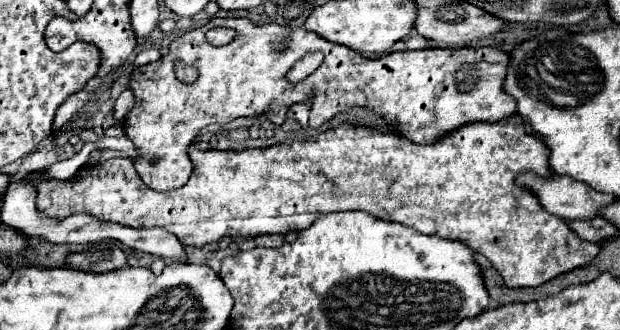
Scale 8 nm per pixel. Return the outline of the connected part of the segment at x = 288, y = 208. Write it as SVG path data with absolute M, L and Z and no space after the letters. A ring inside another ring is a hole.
M513 114L513 116L509 116L505 120L499 120L499 122L493 122L493 124L489 124L489 122L467 124L463 128L451 132L449 136L441 138L439 142L431 144L431 146L415 144L415 142L411 142L411 140L399 136L399 134L375 132L375 130L369 130L369 128L355 128L355 126L339 126L337 130L319 134L317 138L311 138L311 140L283 142L283 144L275 144L275 146L263 148L263 150L241 150L241 152L205 150L205 152L201 152L199 148L189 146L189 158L193 162L193 174L191 174L191 180L183 188L179 188L179 190L155 192L155 190L147 188L143 184L143 180L139 180L139 174L135 172L135 166L133 166L131 158L113 158L113 160L107 160L103 164L97 164L95 168L81 168L81 176L75 182L63 182L63 180L39 182L37 184L37 210L45 212L49 216L55 216L55 218L65 218L65 216L71 216L75 212L87 212L87 214L93 214L99 220L123 224L123 226L129 226L129 228L153 228L153 226L157 226L157 228L165 228L167 232L175 234L183 246L205 246L205 244L217 242L223 236L231 236L231 238L247 238L247 236L251 236L251 238L255 238L255 236L261 236L261 234L287 234L291 230L301 232L301 230L309 228L315 222L315 218L319 218L321 214L363 210L363 212L367 212L367 214L371 214L371 216L375 216L379 220L399 222L403 226L415 228L417 232L423 232L423 234L429 234L429 236L443 236L447 240L457 240L457 242L465 244L473 252L483 254L495 266L495 270L501 274L501 278L507 284L507 288L541 286L541 284L545 284L547 280L553 280L559 274L565 274L565 272L569 272L573 268L589 264L597 256L597 252L599 252L599 244L581 240L559 216L553 216L547 210L543 210L543 206L535 200L535 196L531 192L527 192L527 190L523 190L523 188L519 188L515 184L515 176L523 174L523 172L535 172L539 176L547 176L549 174L549 152L547 152L547 146L539 138L529 136L525 132L525 126L523 126L523 120L521 120L519 114Z

